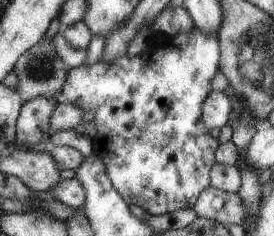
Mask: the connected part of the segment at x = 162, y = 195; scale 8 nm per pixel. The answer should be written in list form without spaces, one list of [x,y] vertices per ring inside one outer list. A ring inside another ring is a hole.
[[[193,27],[189,32],[177,33],[170,45],[153,52],[147,62],[135,61],[127,55],[103,63],[99,60],[91,66],[79,65],[67,68],[66,77],[59,91],[59,102],[79,105],[84,112],[93,111],[96,131],[92,139],[91,157],[107,160],[103,171],[110,176],[110,183],[122,195],[126,203],[139,206],[146,214],[169,214],[178,208],[193,208],[198,196],[209,186],[209,168],[213,158],[205,158],[205,150],[215,142],[207,127],[195,126],[202,114],[202,102],[210,90],[210,80],[218,71],[221,54],[218,35]]]

